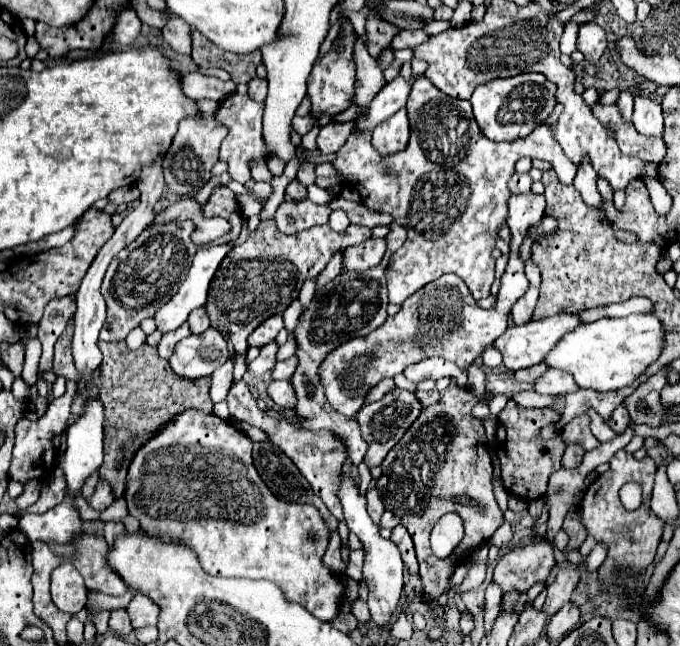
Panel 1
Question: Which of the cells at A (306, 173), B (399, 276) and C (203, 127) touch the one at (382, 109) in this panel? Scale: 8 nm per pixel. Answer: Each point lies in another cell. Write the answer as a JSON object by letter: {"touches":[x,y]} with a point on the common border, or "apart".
{"A":"apart","B":{"touches":[408,95]},"C":"apart"}

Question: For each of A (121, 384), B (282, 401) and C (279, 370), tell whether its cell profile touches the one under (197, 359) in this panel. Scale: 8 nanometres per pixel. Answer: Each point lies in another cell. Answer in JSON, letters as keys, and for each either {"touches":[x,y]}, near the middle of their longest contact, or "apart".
{"A":{"touches":[183,376]},"B":"apart","C":"apart"}

